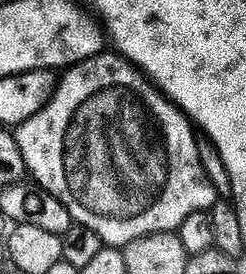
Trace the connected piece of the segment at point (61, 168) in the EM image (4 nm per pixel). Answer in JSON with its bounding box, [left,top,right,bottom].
[16,50,220,246]

